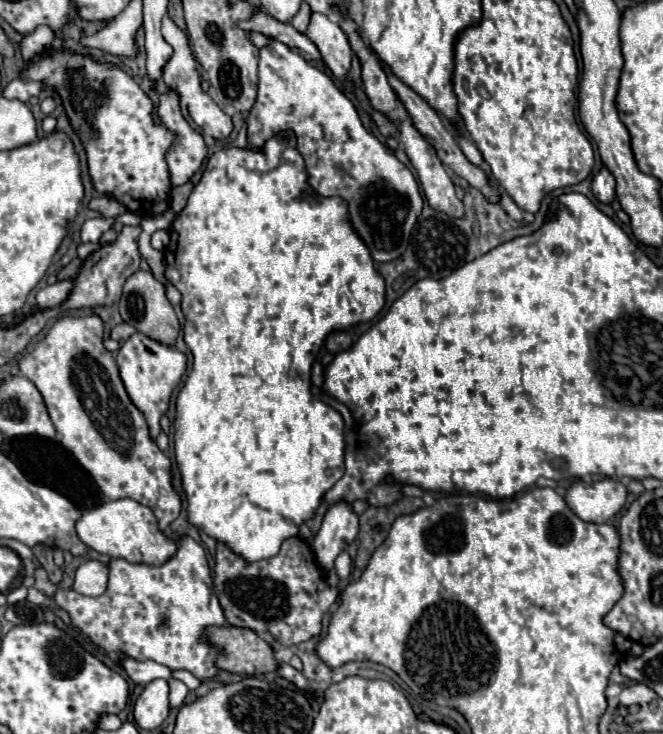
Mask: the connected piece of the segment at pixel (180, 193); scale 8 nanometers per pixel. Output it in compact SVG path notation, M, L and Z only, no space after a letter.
M180 185L180 187L174 187L170 191L170 207L172 207L172 211L182 211L184 209L184 203L186 203L190 191L192 191L192 187L188 187L188 185Z

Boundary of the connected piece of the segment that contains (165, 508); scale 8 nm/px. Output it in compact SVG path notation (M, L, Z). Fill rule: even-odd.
M64 315L50 327L46 337L34 345L32 351L22 355L18 367L22 375L28 377L42 393L50 419L58 432L57 442L92 475L100 491L108 499L128 497L150 507L158 519L160 531L168 535L170 533L168 525L180 513L180 499L170 481L170 459L152 441L144 415L132 405L130 397L126 395L114 355L104 349L102 337L104 337L104 321L98 315L88 315L88 317Z

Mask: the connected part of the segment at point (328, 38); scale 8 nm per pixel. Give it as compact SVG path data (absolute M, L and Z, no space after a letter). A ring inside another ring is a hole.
M312 13L306 35L320 49L324 65L330 67L330 71L338 75L348 89L352 89L352 81L346 79L352 61L352 47L340 25L324 13Z

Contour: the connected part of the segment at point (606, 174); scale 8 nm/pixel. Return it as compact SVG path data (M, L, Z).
M602 167L602 171L598 175L594 175L594 179L592 179L592 193L600 203L612 203L612 199L616 195L614 187L616 187L614 175L606 167Z

